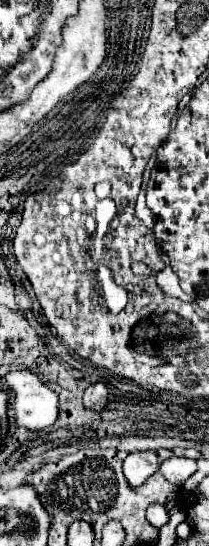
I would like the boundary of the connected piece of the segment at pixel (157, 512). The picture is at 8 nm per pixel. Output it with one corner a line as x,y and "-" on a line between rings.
151,504
151,506
147,508
147,520
149,520
155,528
161,528
161,526
167,524
169,514
167,514
167,510
165,510
161,504

